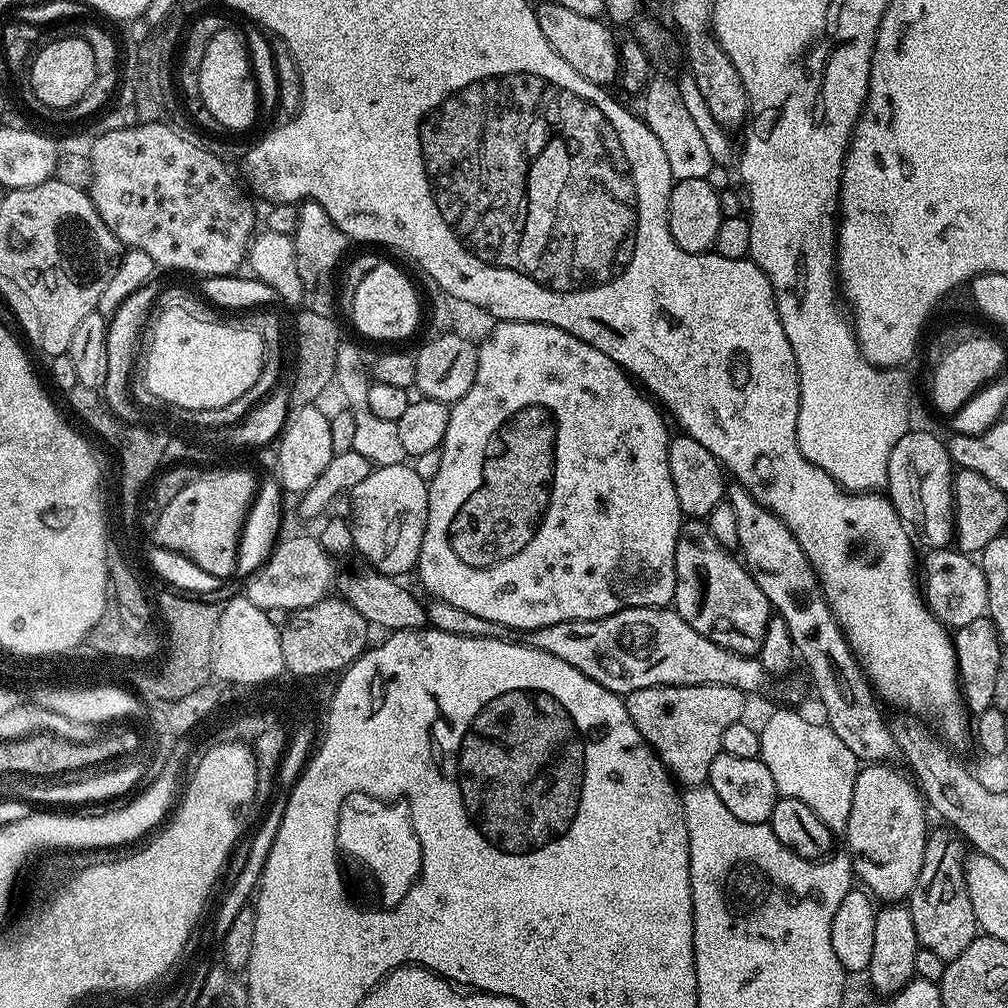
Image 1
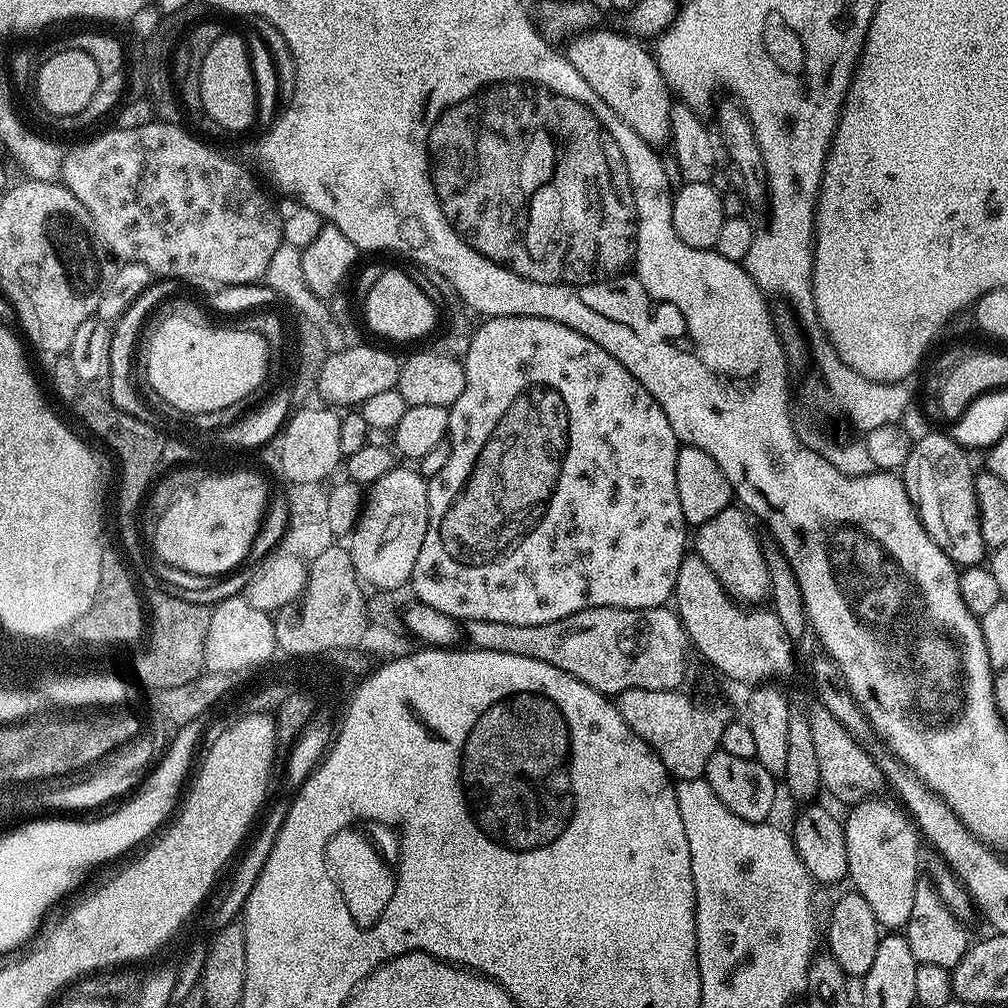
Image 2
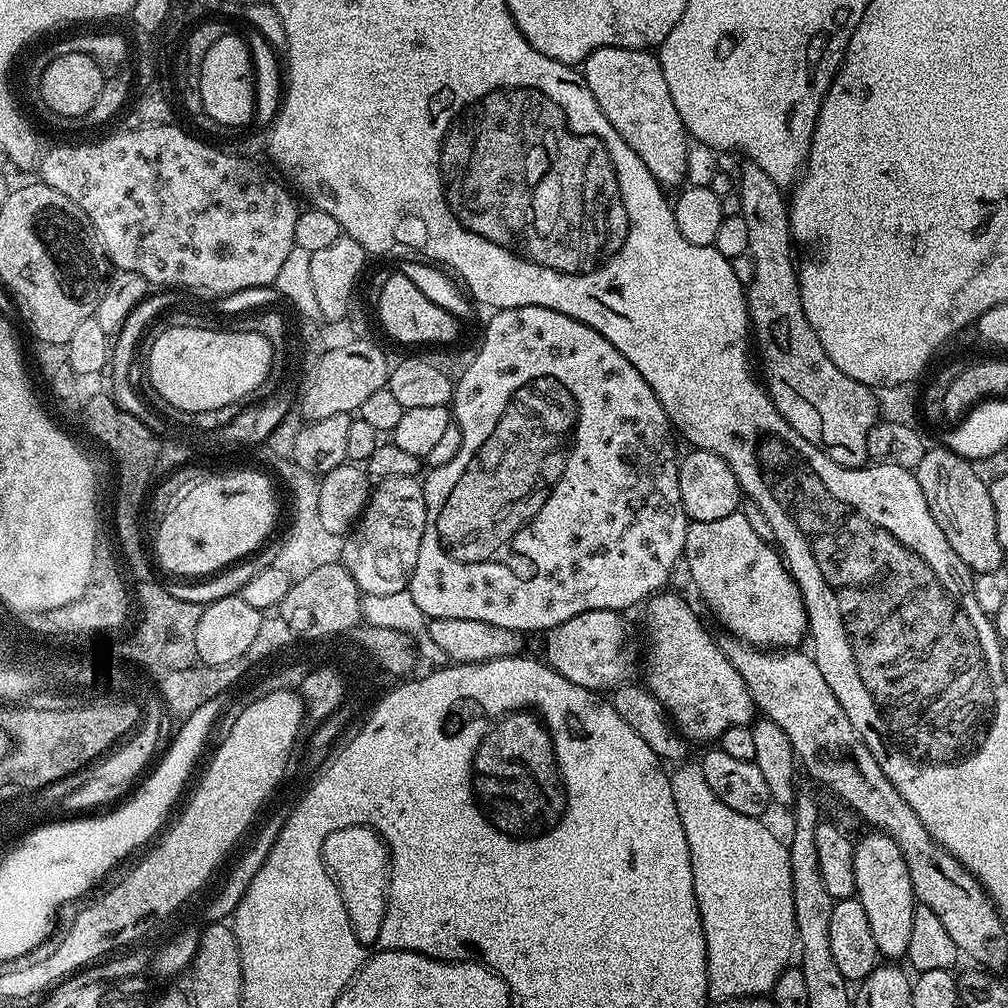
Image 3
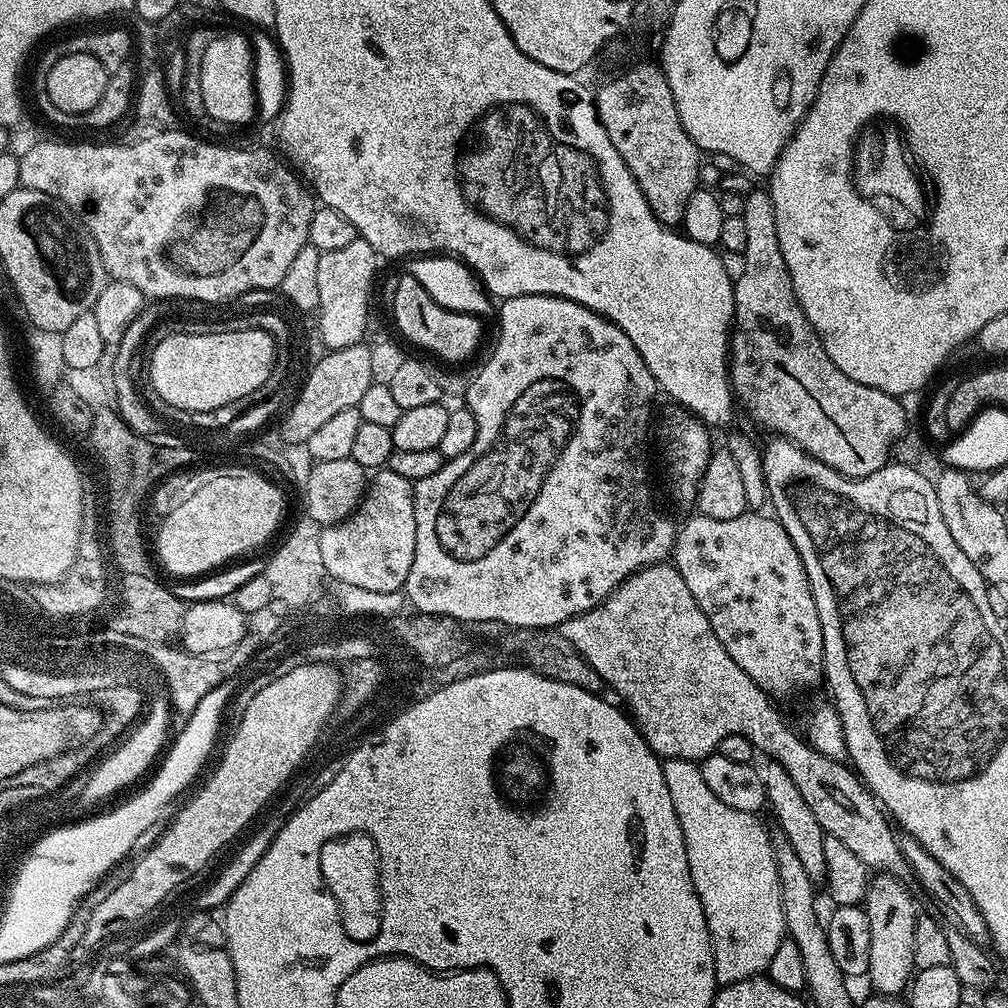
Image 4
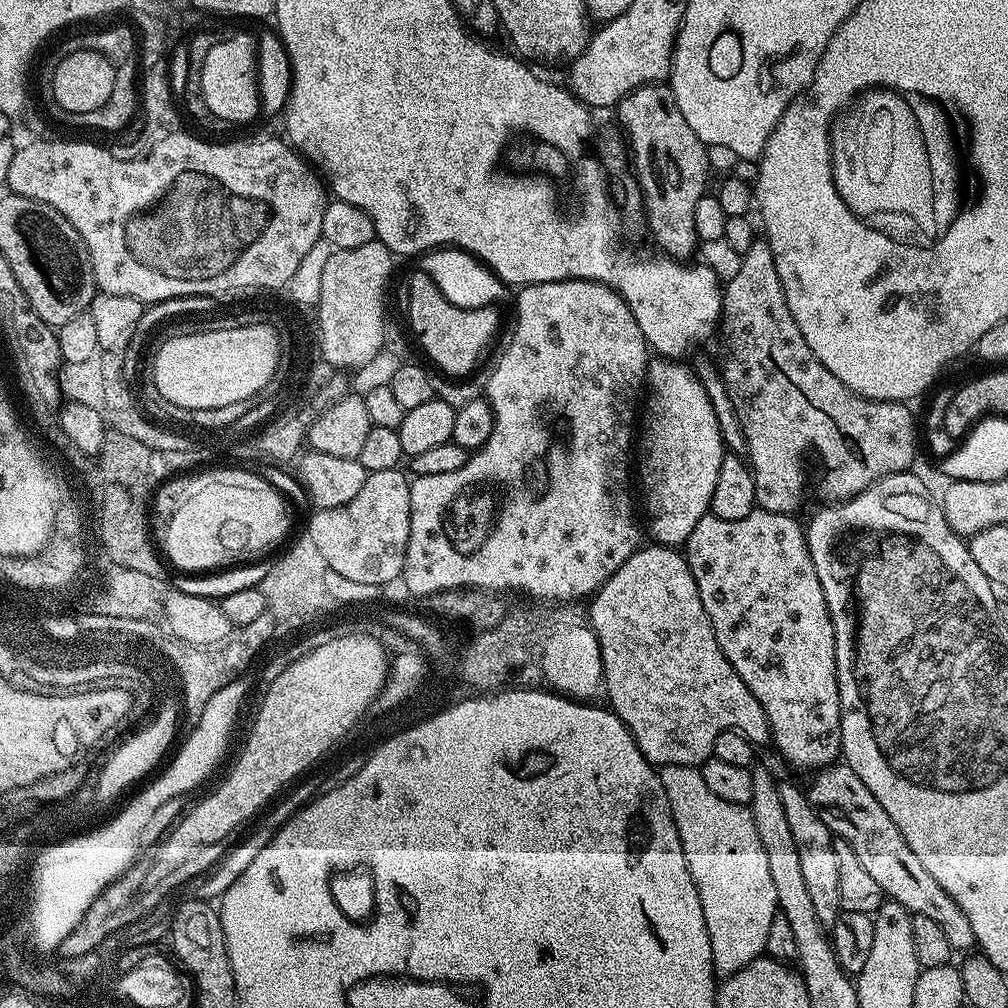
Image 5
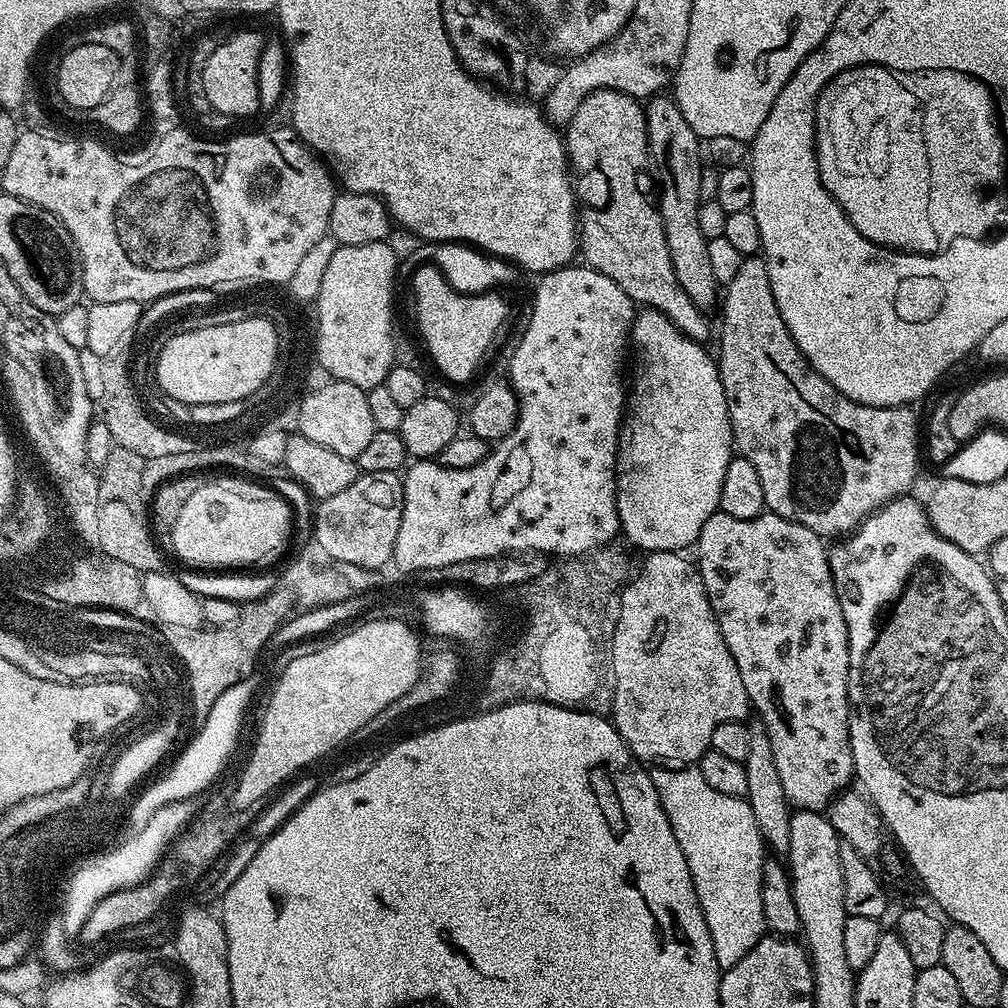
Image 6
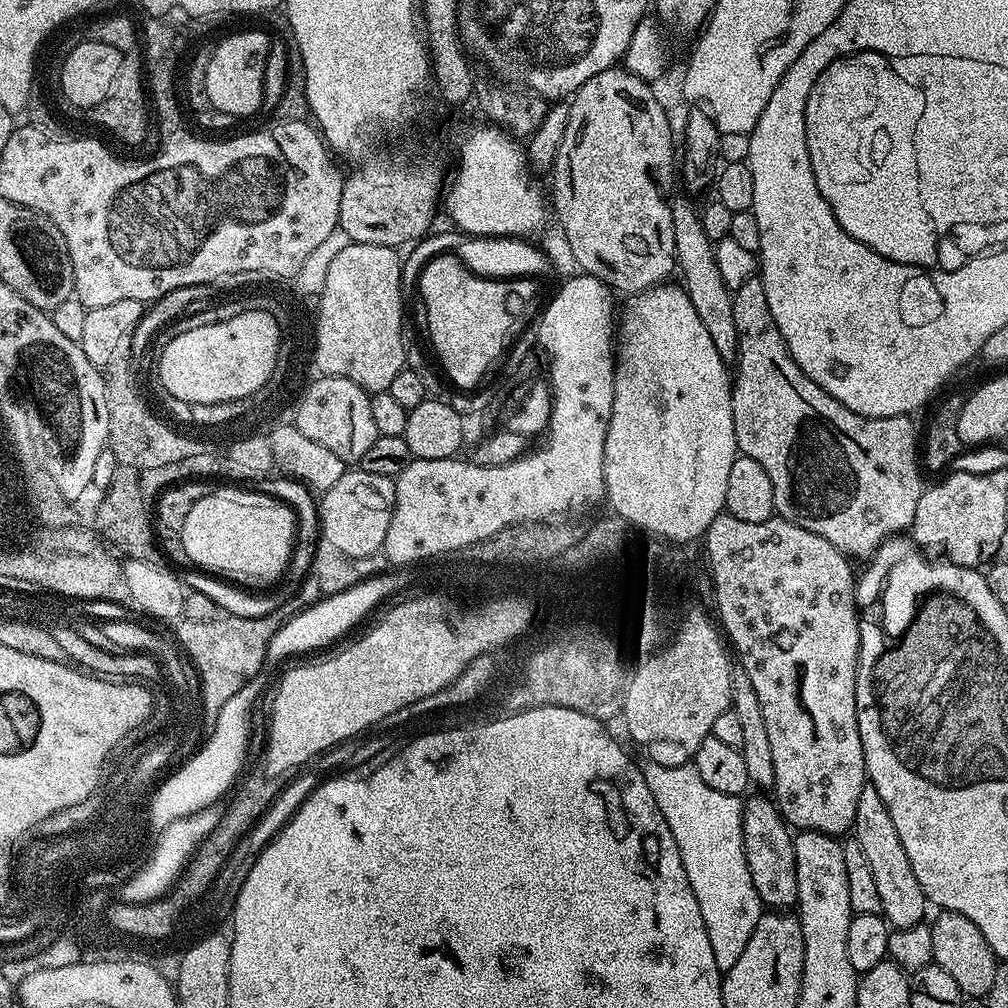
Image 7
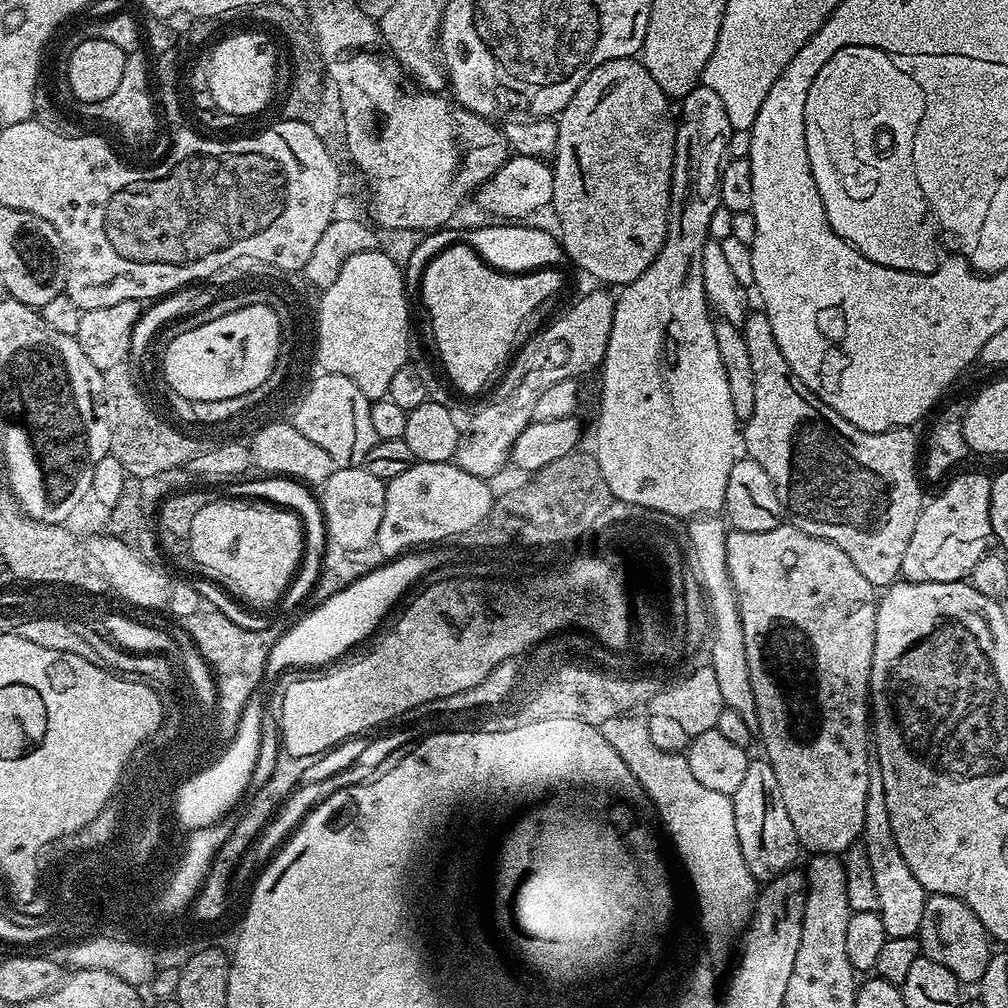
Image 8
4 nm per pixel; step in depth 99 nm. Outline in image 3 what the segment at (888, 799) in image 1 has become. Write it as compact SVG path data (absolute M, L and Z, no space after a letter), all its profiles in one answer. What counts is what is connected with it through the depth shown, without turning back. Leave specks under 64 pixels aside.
M868 830L861 840L855 841L854 882L855 899L862 902L866 918L870 922L870 931L874 934L876 949L888 962L896 962L907 957L910 946L910 929L914 926L914 910L917 898L910 882L910 870L902 858L902 850L884 832Z

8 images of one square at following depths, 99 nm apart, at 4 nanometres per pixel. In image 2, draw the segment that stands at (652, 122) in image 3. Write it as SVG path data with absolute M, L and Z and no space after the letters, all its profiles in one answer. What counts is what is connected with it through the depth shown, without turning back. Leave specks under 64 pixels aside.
M593 26L587 31L578 32L567 41L566 55L570 66L586 78L586 86L612 108L630 130L647 144L667 145L671 141L671 108L673 99L668 83L660 72L660 62L639 44L635 35L623 36L608 28Z

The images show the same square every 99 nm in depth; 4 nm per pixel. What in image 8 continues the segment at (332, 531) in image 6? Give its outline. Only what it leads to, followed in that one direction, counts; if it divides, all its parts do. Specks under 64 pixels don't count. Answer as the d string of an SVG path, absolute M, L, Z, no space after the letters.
M363 466L336 468L330 478L319 485L318 499L329 541L352 551L371 549L375 545L378 526L382 526L382 510L386 506L385 481L374 478L374 474L370 474L370 470Z

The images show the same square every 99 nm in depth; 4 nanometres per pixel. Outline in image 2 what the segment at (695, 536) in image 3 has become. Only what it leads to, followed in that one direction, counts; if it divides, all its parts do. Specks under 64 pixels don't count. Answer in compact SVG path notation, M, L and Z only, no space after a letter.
M729 506L722 510L722 514L714 514L710 522L695 529L694 552L702 558L702 562L706 562L706 566L710 566L712 573L723 582L733 597L739 598L745 605L756 606L763 601L760 600L763 596L765 599L769 595L769 579L762 541L756 537L751 523L753 521L743 507Z

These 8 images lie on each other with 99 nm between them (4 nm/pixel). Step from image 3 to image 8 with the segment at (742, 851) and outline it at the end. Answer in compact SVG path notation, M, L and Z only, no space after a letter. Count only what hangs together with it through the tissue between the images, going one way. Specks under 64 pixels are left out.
M623 712L621 716L606 718L598 726L599 730L606 742L622 754L622 760L630 766L630 774L638 778L647 803L654 809L659 823L660 820L664 823L676 847L676 856L688 871L688 884L696 895L696 908L700 911L699 931L707 951L713 957L728 956L748 930L758 895L758 881L746 870L746 858L742 858L742 846L738 846L732 798L702 786L690 770L687 755L680 753L679 756L659 748L647 722L636 715L640 714Z

